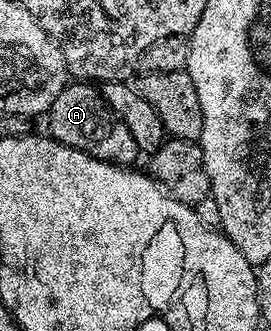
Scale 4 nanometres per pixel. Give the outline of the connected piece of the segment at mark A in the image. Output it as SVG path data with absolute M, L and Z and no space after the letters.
M79 79L64 86L64 89L54 99L46 114L48 120L47 132L53 141L66 147L74 147L86 155L111 165L132 167L137 164L136 157L141 156L134 135L130 135L130 127L106 103L103 92L95 84Z

